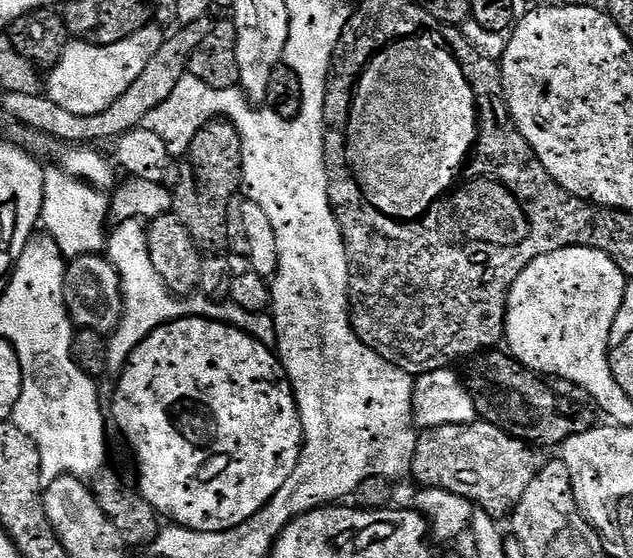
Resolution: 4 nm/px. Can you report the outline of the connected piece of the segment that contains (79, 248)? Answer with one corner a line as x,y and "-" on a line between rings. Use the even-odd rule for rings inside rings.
61,167
53,168
45,170
41,226
55,239
63,256
68,259
101,254
108,243
106,223
110,221
109,194
76,177
69,177

